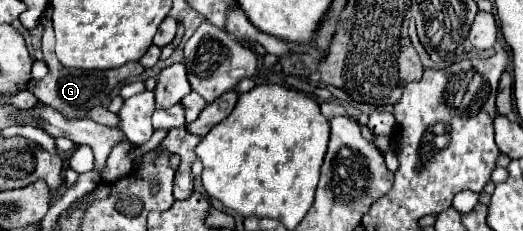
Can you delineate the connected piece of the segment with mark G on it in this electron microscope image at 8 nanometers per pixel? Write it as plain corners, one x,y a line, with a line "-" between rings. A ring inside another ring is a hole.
44,18
42,20
42,26
44,26
42,52
44,52
44,60
46,60
46,66
48,66
48,74
42,80
32,78
26,84
26,90
30,90
38,98
38,102
56,108
58,112
62,112
68,118
84,118
84,112
88,108
94,108
94,106
104,104
108,100
110,92
120,82
126,82
128,78
140,76
144,72
144,66
140,62
128,62
128,64
124,64
120,68
114,68
114,70
92,70
92,72
64,68
64,66
60,66
60,62
54,56
54,30
52,30
52,22
48,18

